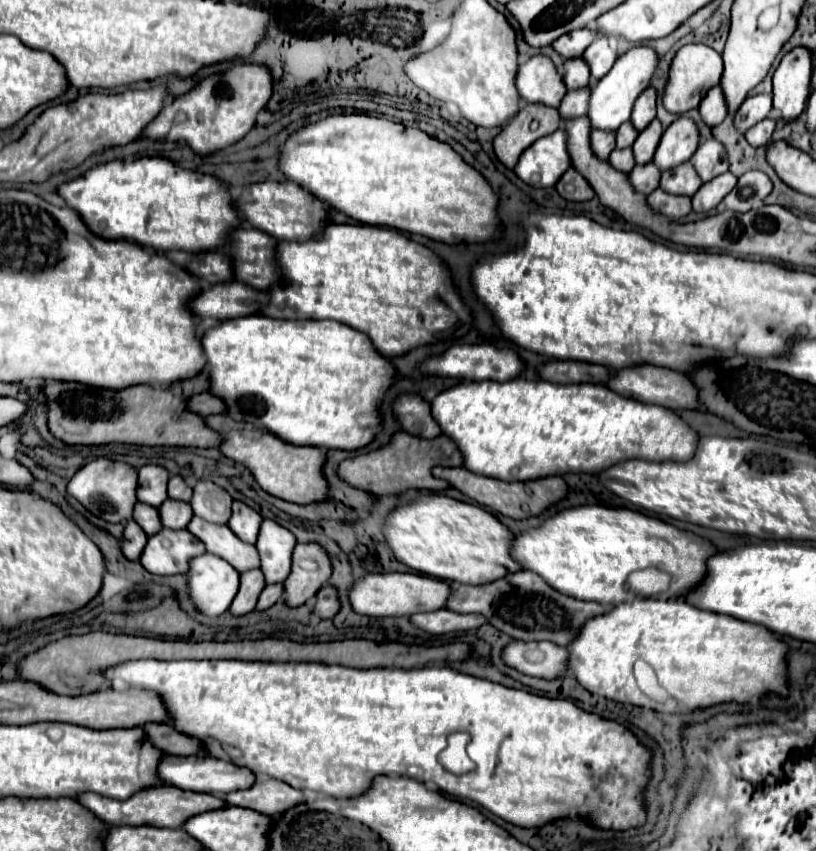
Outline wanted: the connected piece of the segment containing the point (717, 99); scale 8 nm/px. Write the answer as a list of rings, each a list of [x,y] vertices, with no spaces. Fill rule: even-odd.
[[[716,85],[714,89],[710,89],[708,95],[702,99],[702,103],[700,103],[698,109],[700,109],[700,113],[702,113],[702,119],[704,119],[710,127],[722,123],[724,117],[728,115],[728,111],[726,111],[726,99],[724,99],[724,95],[722,95],[722,87]]]

